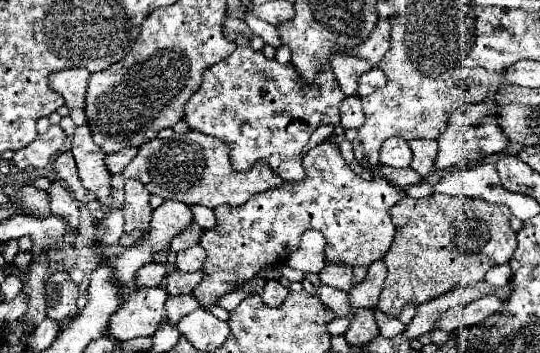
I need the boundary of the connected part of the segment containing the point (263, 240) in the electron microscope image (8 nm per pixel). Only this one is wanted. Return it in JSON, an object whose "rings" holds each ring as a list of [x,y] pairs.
{"rings":[[[319,143],[317,147],[309,149],[307,155],[303,157],[303,167],[305,167],[305,179],[303,181],[293,181],[287,185],[281,185],[277,189],[263,191],[249,199],[245,205],[231,207],[231,205],[221,205],[215,209],[217,215],[217,233],[215,231],[205,231],[201,235],[201,247],[207,251],[205,259],[205,279],[193,289],[193,295],[201,305],[213,305],[217,297],[229,293],[229,275],[233,281],[243,281],[243,279],[253,279],[255,273],[265,267],[273,265],[283,259],[287,259],[299,245],[299,237],[309,231],[309,229],[319,229],[327,237],[327,261],[343,261],[355,265],[371,265],[377,259],[383,259],[387,249],[391,247],[395,239],[395,225],[391,223],[389,209],[405,197],[405,191],[397,185],[391,185],[387,179],[371,179],[365,181],[361,179],[341,157],[341,151],[337,143]]]}

